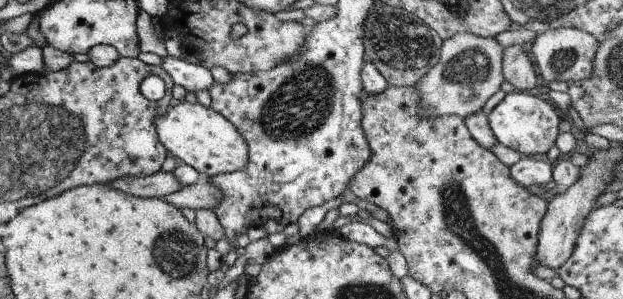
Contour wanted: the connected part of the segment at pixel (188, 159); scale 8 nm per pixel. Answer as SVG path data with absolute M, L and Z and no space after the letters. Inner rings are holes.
M174 101L167 112L153 119L156 137L173 159L192 167L200 177L232 173L246 165L247 149L244 140L220 114L200 104Z

